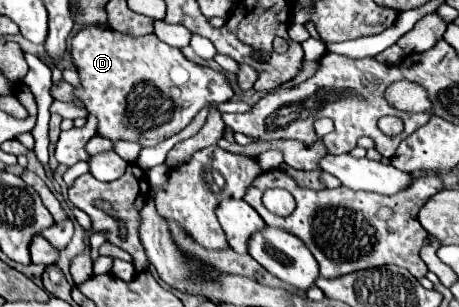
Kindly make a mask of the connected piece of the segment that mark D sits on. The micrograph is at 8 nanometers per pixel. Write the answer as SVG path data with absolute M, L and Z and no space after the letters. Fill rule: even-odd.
M106 26L82 28L72 38L72 58L82 82L76 96L86 104L88 112L98 118L98 134L112 142L126 140L136 142L142 148L158 146L186 128L206 102L228 102L234 94L224 74L186 60L178 48L164 44L156 34L132 38Z

